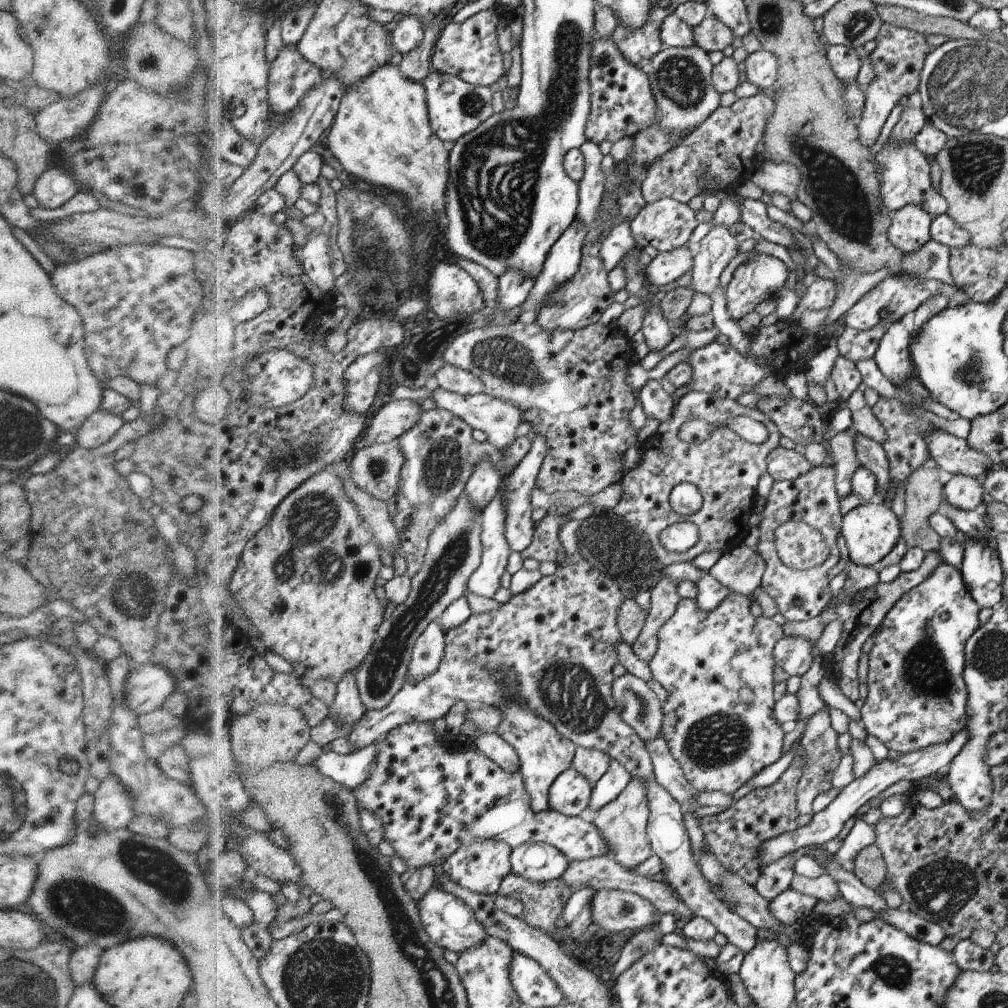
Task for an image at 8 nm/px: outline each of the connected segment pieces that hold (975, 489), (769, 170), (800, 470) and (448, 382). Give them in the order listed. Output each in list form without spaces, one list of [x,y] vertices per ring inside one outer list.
[[[954,474],[943,486],[944,497],[952,506],[962,510],[980,510],[984,490],[976,478],[966,474]]]
[[[767,161],[762,163],[763,170],[758,168],[752,174],[752,182],[760,186],[764,192],[774,194],[780,192],[795,197],[798,190],[801,176],[800,170],[790,163],[776,163],[775,161]]]
[[[782,446],[774,448],[770,454],[770,476],[775,482],[794,480],[808,472],[812,464],[804,457],[801,449],[786,449]]]
[[[447,363],[438,372],[435,384],[461,395],[484,393],[484,384],[482,384],[479,376],[473,375],[472,372],[468,372],[464,368],[452,366],[450,363]]]

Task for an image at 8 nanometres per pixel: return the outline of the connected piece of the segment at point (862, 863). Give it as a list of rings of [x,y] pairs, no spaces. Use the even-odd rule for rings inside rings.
[[[875,842],[866,846],[856,856],[853,873],[868,887],[876,891],[876,888],[886,878],[886,865],[882,860],[882,850]]]

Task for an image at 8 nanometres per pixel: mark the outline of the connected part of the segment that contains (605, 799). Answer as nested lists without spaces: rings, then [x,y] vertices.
[[[611,759],[608,771],[604,772],[603,778],[593,786],[590,810],[596,813],[602,806],[616,800],[630,779],[631,774],[626,770],[626,767],[618,760]]]

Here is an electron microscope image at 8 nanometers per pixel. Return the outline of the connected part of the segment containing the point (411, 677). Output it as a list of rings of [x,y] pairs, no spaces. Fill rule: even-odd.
[[[439,621],[432,623],[419,638],[410,670],[408,670],[407,680],[412,684],[418,684],[440,670],[446,658],[447,633]]]

